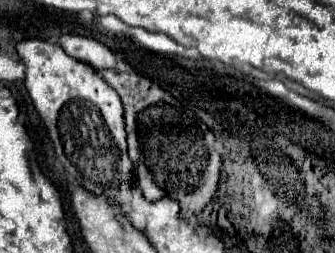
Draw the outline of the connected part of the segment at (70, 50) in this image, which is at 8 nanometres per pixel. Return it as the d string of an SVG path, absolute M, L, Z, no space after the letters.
M64 34L64 36L60 36L58 44L64 48L64 52L68 56L72 56L84 64L90 64L96 70L116 66L116 56L112 54L112 50L108 50L104 44L100 44L94 38Z

